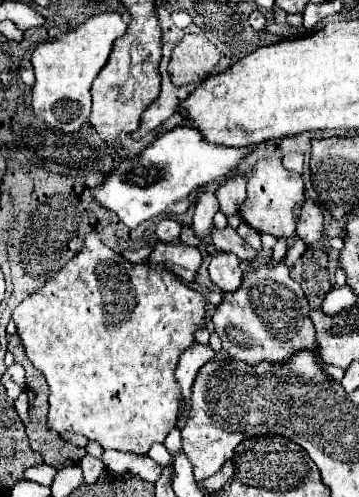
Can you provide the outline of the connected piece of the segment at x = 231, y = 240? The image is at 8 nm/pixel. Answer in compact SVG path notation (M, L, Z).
M226 227L224 231L214 231L212 241L214 241L214 247L218 251L234 253L240 261L254 263L258 259L258 251L254 247L250 247L232 227Z

